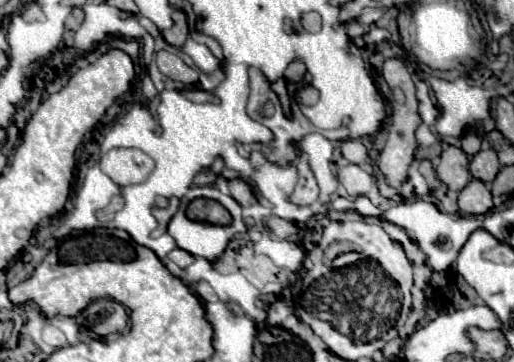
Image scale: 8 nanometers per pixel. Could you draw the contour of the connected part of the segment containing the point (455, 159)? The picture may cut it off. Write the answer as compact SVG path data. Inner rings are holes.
M447 147L439 157L435 173L447 189L459 193L471 181L471 173L467 167L469 167L467 155L459 147Z

